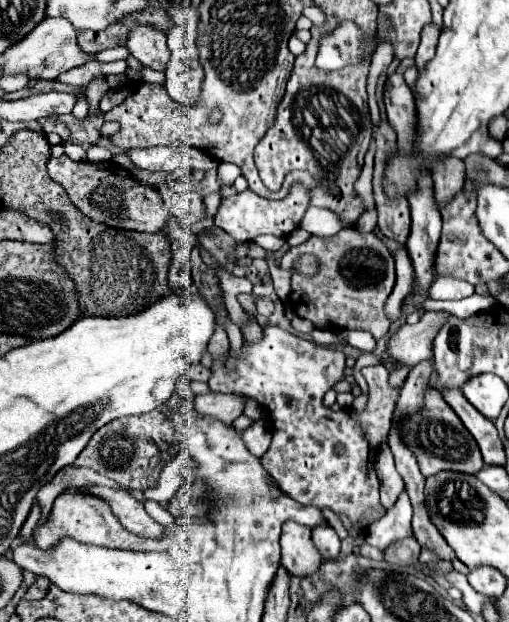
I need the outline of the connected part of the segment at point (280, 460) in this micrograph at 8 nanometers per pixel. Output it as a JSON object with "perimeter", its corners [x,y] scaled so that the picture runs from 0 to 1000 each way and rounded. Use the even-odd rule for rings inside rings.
{"perimeter":[[[527,523],[519,529],[519,542],[507,551],[483,548],[475,558],[475,568],[468,574],[468,590],[456,603],[444,600],[440,584],[420,584],[417,590],[417,609],[413,609],[413,625],[424,632],[475,632],[487,638],[499,638],[515,658],[527,667],[527,683],[534,680],[534,712],[527,725],[515,732],[515,748],[519,754],[550,777],[550,783],[585,809],[593,812],[617,812],[617,815],[648,815],[660,825],[680,825],[699,850],[707,850],[707,831],[715,828],[719,818],[727,815],[747,815],[747,796],[743,796],[743,767],[735,754],[739,728],[747,722],[750,706],[766,693],[766,674],[774,651],[782,645],[782,629],[762,619],[762,593],[754,587],[735,587],[735,590],[715,590],[711,603],[723,609],[727,629],[723,629],[723,648],[715,661],[699,661],[692,654],[676,654],[668,661],[652,661],[637,654],[637,635],[652,619],[676,609],[676,568],[621,555],[613,548],[589,545],[550,526]],[[672,712],[680,725],[672,732],[656,728],[656,715]]]}

